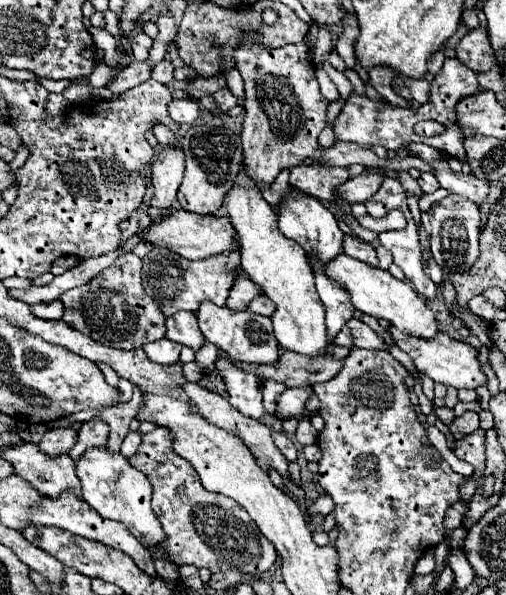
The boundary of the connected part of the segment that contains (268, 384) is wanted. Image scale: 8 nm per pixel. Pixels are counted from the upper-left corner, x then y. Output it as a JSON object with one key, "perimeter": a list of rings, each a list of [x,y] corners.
{"perimeter":[[[265,380],[261,384],[261,392],[263,392],[263,406],[265,410],[275,410],[275,398],[283,392],[285,384],[283,382],[275,382],[275,380]]]}

